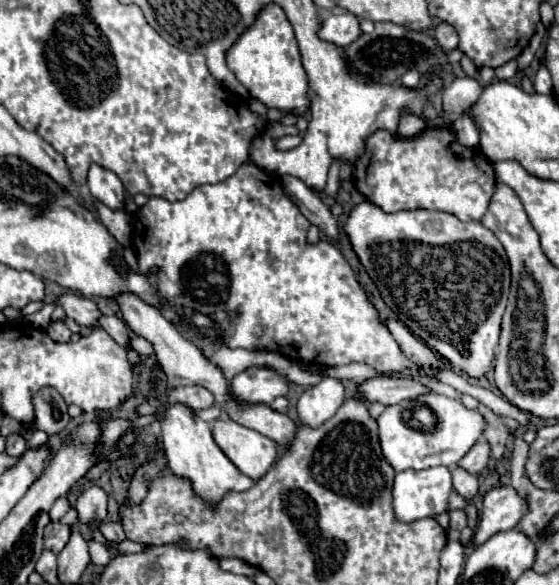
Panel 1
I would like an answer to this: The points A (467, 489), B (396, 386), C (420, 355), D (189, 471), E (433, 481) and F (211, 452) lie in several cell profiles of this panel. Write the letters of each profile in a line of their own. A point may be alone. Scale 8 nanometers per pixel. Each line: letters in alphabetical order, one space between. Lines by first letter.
A
B
C
D F
E

